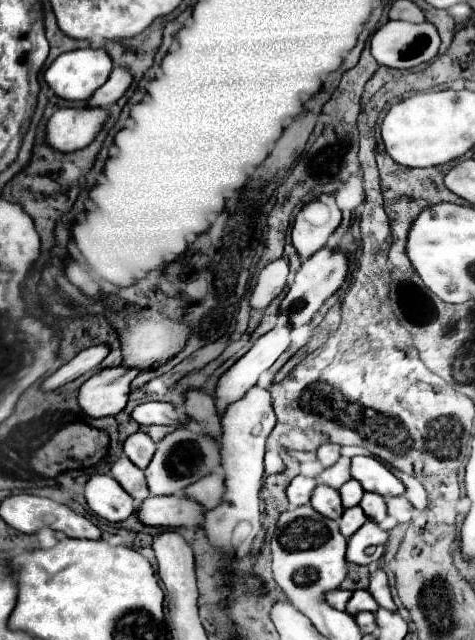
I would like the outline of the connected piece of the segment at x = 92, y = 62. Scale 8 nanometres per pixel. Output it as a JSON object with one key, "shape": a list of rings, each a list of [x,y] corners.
{"shape":[[[83,48],[61,54],[45,72],[49,88],[65,100],[87,100],[113,70],[113,60],[103,48]]]}

